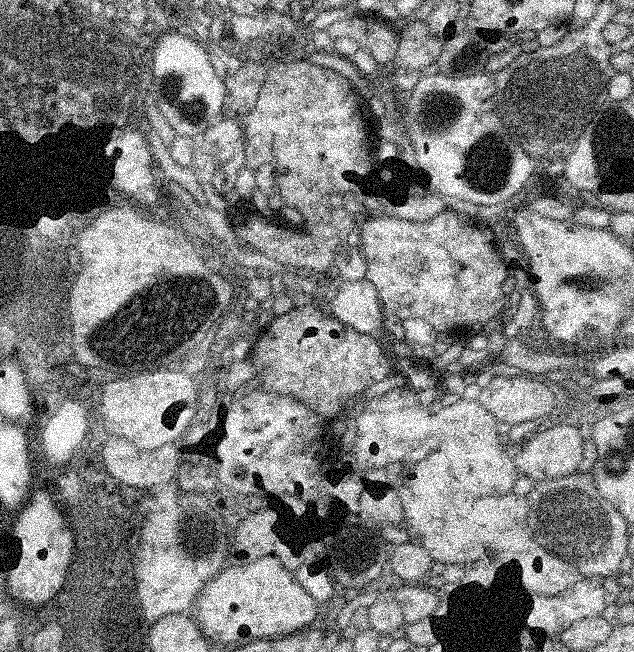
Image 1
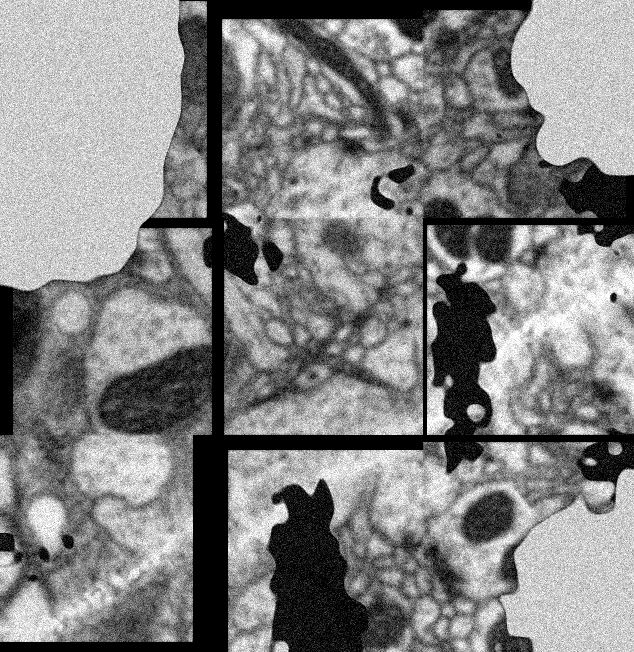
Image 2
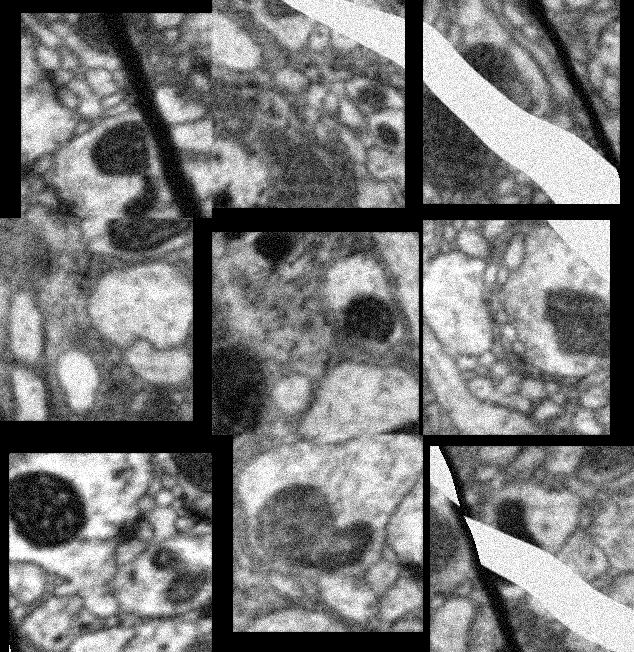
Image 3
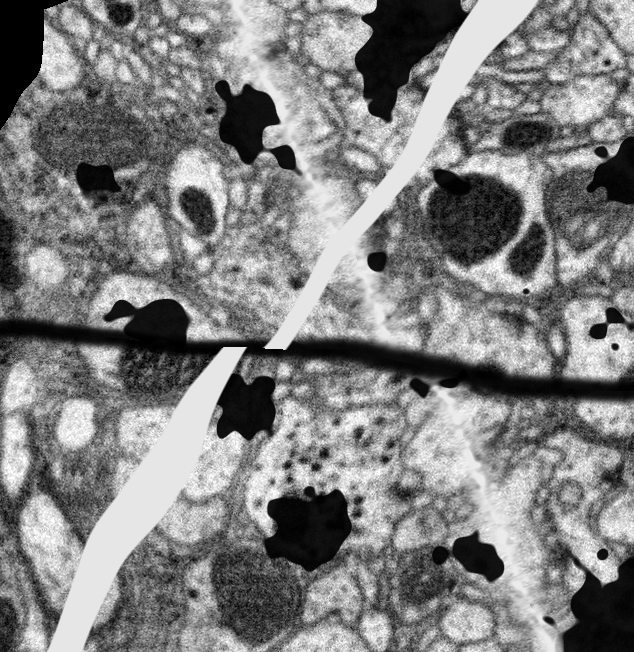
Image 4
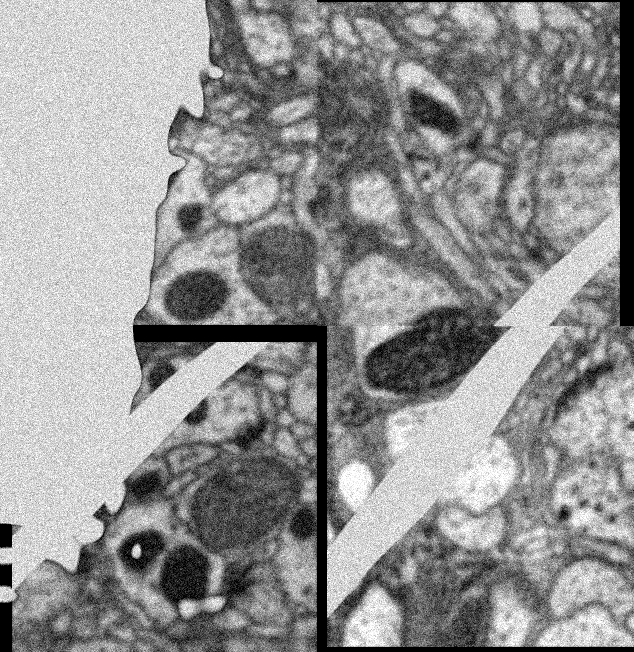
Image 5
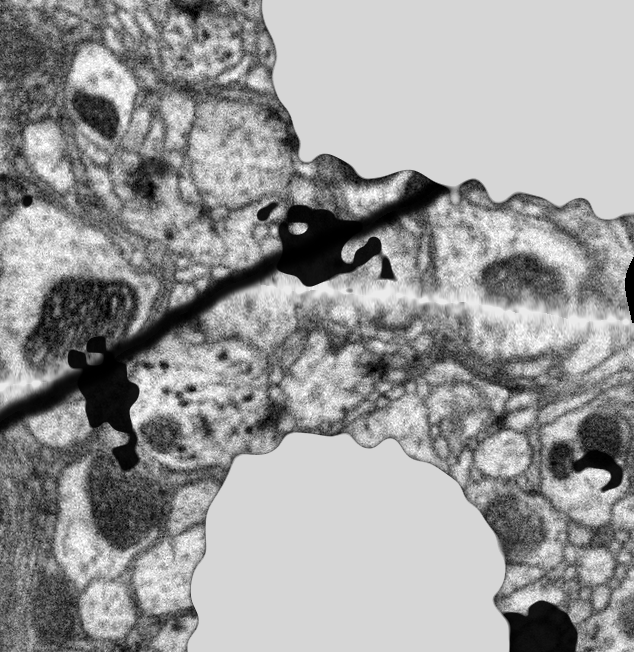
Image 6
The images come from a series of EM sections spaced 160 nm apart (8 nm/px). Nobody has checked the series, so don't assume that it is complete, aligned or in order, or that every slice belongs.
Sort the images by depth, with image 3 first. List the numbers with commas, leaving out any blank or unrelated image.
3, 2, 5, 1, 6, 4

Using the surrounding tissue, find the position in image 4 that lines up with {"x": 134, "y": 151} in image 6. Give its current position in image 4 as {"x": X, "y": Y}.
{"x": 231, "y": 235}

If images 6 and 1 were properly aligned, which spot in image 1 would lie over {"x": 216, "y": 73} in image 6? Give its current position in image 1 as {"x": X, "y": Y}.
{"x": 284, "y": 45}

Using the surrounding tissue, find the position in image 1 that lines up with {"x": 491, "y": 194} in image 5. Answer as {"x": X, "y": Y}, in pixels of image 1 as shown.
{"x": 236, "y": 160}

